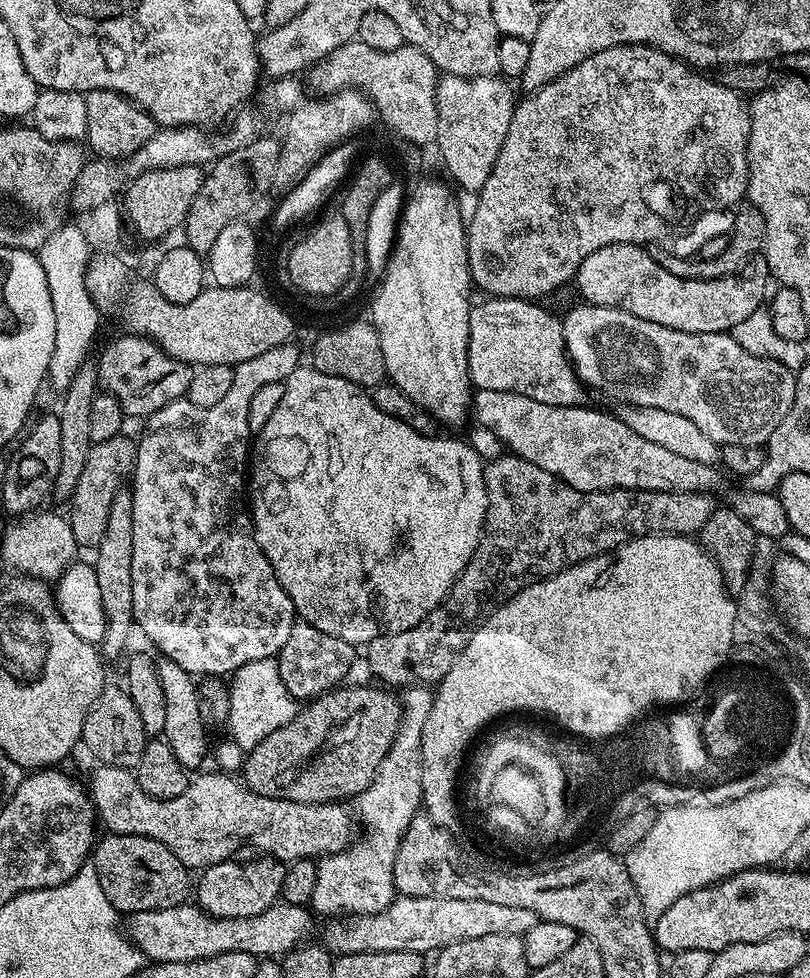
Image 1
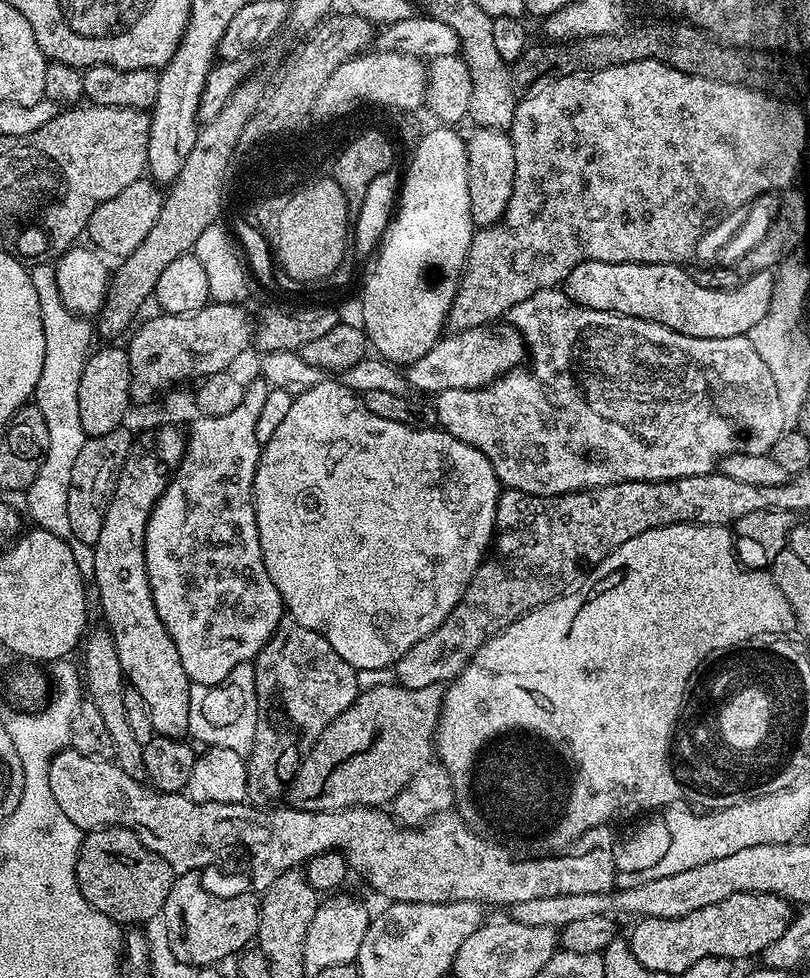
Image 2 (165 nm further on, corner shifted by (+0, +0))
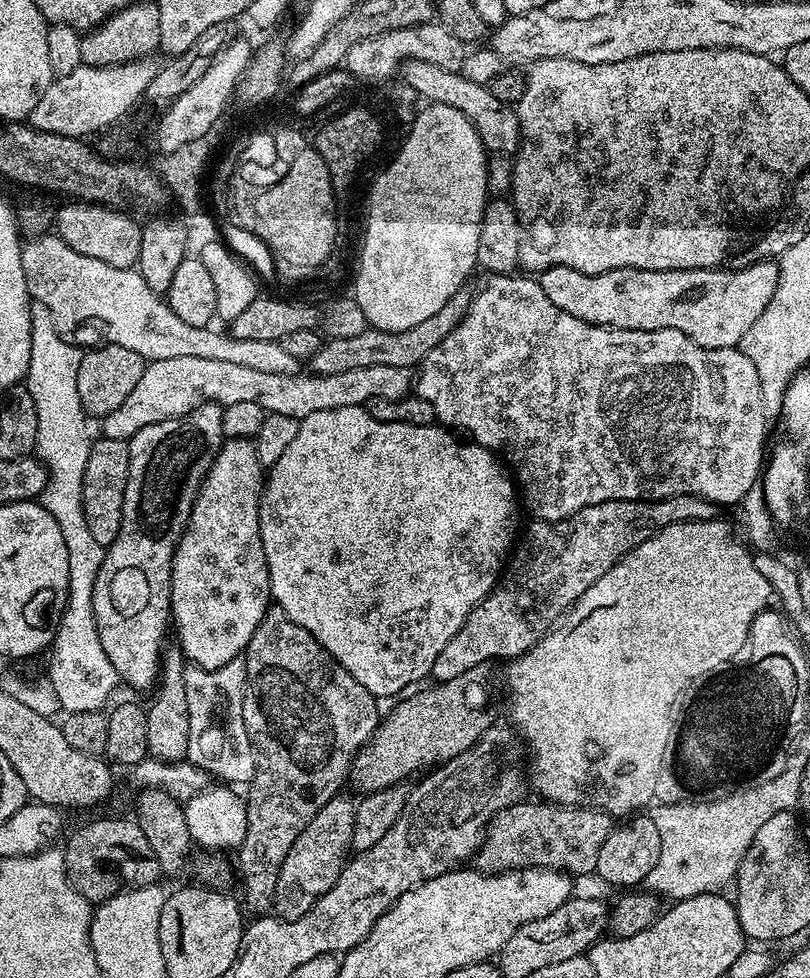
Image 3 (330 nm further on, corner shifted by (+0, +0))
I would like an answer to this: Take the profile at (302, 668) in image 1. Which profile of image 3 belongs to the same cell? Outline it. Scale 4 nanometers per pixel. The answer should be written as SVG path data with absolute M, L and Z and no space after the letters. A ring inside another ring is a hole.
M270 606L266 610L262 622L258 622L258 630L254 630L254 638L250 638L242 655L246 670L242 718L256 754L256 773L246 788L248 813L245 840L238 849L238 894L247 909L250 907L260 912L271 905L279 867L294 840L326 802L341 795L343 788L340 787L349 779L352 760L376 733L382 711L376 705L379 704L377 697L372 696L358 678L349 674L309 632L302 630L302 626L295 624L278 607Z

